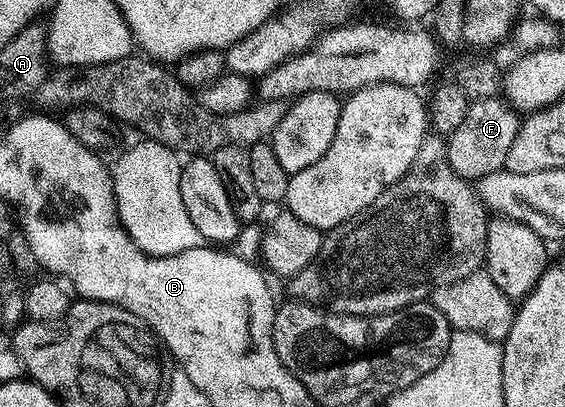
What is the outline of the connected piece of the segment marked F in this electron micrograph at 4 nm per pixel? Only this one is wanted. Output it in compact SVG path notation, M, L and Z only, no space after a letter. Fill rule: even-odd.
M500 97L482 99L469 104L466 119L462 119L458 131L447 134L448 158L460 177L476 183L480 178L504 169L506 155L510 155L516 136L520 131L522 117L517 110Z

